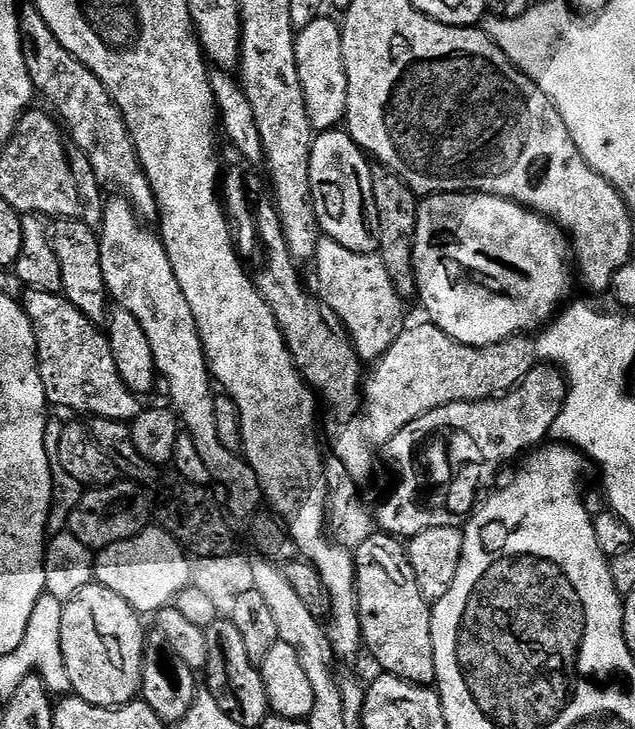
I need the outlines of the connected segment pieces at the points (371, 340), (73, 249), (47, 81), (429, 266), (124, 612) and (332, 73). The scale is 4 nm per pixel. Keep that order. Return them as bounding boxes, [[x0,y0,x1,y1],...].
[[314,238,406,362],[50,219,110,325],[19,2,158,221],[414,192,573,348],[62,582,146,708],[295,16,348,131]]

